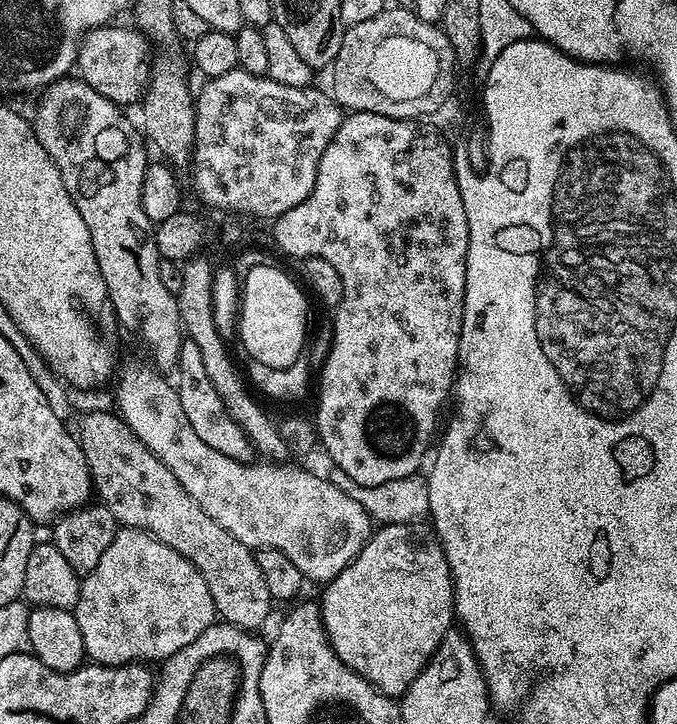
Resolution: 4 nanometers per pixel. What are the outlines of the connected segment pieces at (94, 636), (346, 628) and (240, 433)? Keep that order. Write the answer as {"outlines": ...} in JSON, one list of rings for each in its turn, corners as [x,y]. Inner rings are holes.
{"outlines":[[[[125,527],[114,534],[114,542],[110,542],[102,558],[98,558],[98,566],[81,579],[74,611],[78,630],[82,630],[85,657],[91,663],[109,664],[112,668],[119,664],[166,661],[178,654],[182,646],[190,646],[194,638],[218,620],[214,598],[210,598],[210,586],[206,586],[200,571],[186,557],[178,554],[178,550],[166,546],[166,542],[148,532]]],[[[415,524],[377,527],[358,558],[323,585],[324,597],[318,600],[320,620],[334,654],[338,654],[343,664],[350,666],[350,670],[370,682],[383,696],[403,697],[404,691],[412,685],[414,678],[418,678],[454,624],[456,599],[444,547],[431,531],[423,532],[422,529]]],[[[181,339],[180,360],[176,363],[176,372],[178,377],[180,376],[178,391],[182,410],[186,410],[186,418],[190,418],[190,426],[194,426],[194,434],[198,434],[198,438],[202,438],[206,446],[218,450],[218,454],[226,454],[226,458],[234,458],[243,464],[253,463],[254,449],[248,441],[248,435],[226,410],[223,398],[214,388],[214,382],[210,382],[210,377],[206,374],[202,354],[192,340]]]]}

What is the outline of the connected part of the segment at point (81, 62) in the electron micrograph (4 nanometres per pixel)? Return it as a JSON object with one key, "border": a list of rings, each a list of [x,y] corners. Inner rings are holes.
{"border":[[[105,26],[84,33],[76,55],[75,71],[102,98],[110,98],[121,106],[129,106],[143,97],[150,79],[149,41],[135,27],[112,28]]]}

